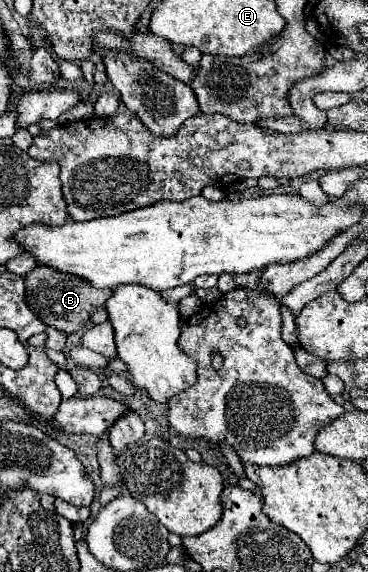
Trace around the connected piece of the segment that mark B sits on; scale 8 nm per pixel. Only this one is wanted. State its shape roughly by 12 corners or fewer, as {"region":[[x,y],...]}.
{"region":[[39,265],[27,305],[65,333],[81,331],[111,289]]}

